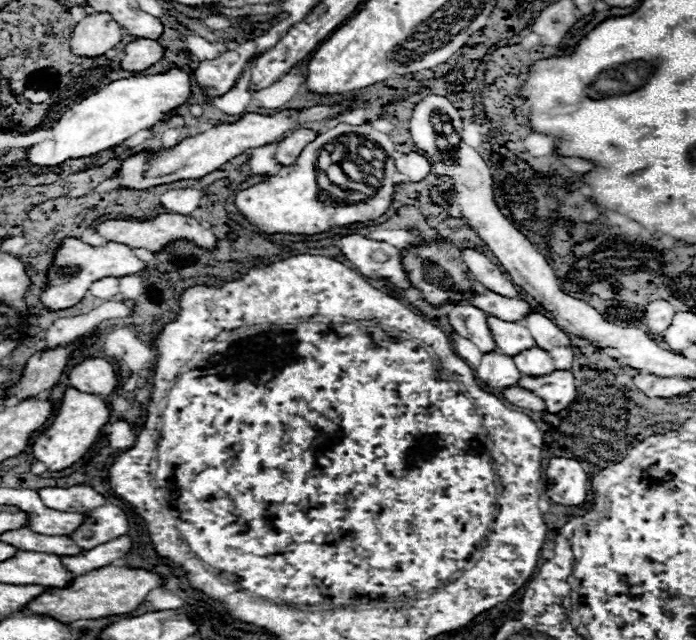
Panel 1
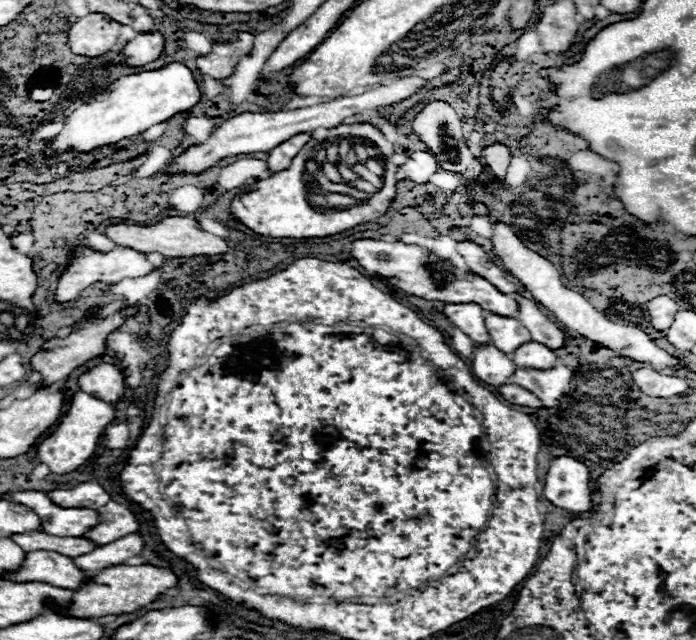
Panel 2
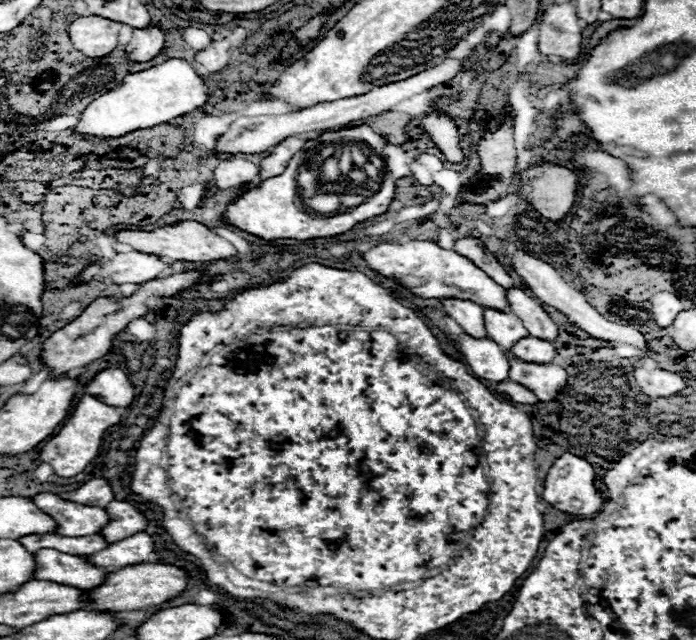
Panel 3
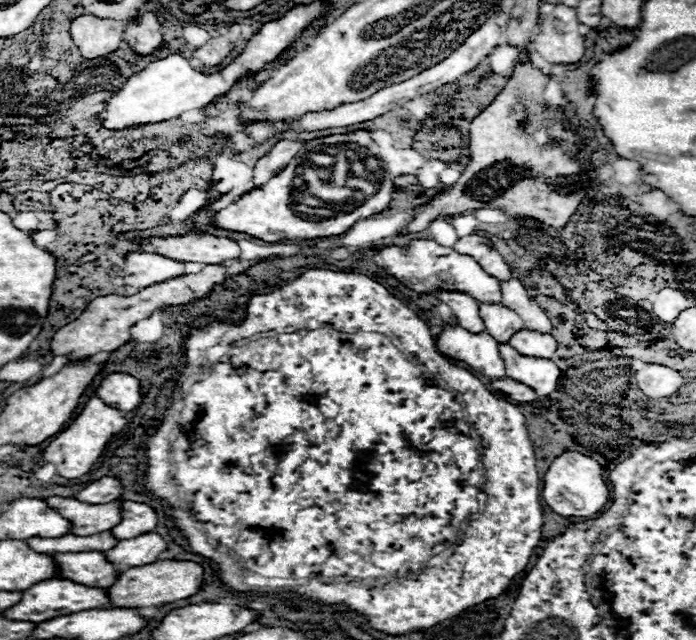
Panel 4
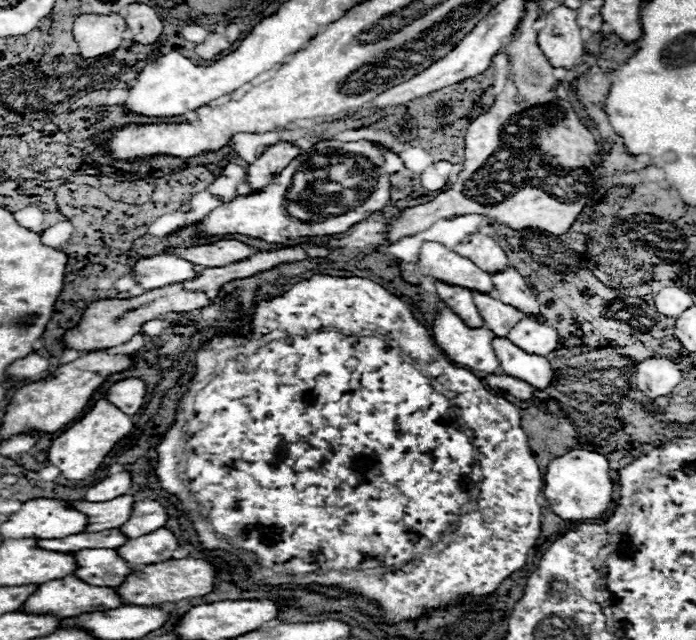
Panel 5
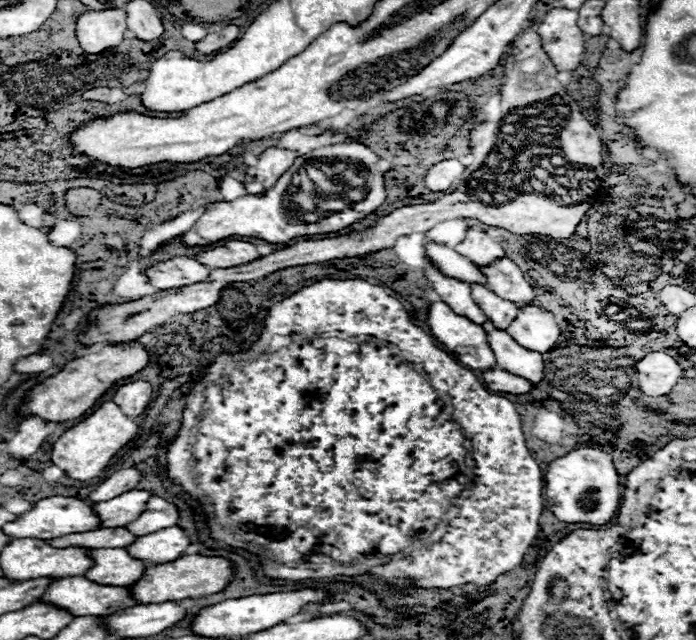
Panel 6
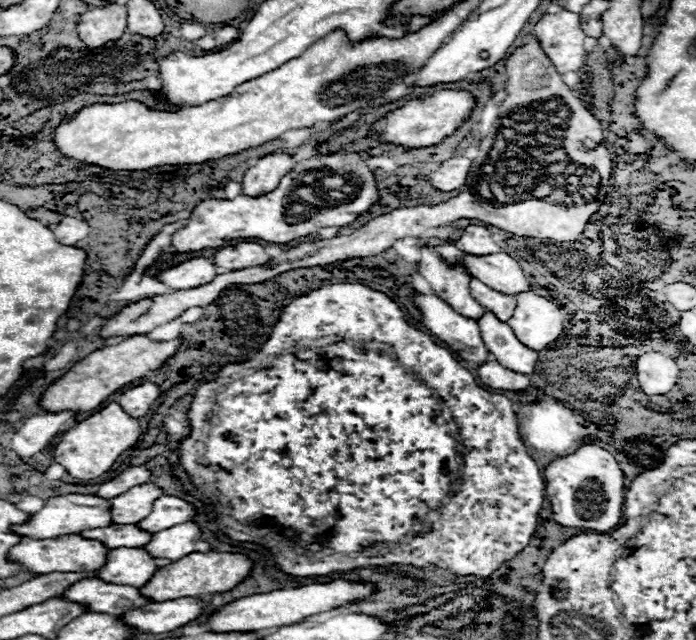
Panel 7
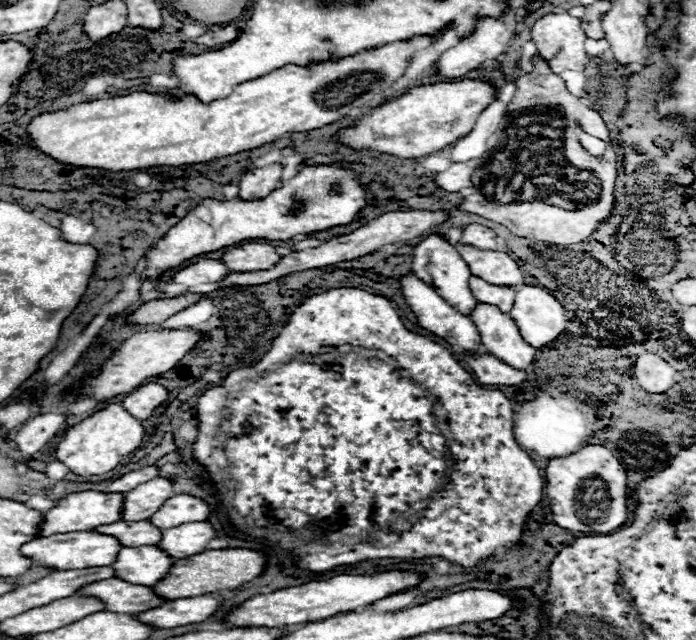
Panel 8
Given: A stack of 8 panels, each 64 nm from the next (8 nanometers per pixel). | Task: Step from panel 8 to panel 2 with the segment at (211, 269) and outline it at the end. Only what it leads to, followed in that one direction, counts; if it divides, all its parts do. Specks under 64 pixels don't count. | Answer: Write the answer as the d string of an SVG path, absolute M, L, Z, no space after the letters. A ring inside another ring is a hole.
M78 248L76 256L70 264L70 268L62 274L58 288L56 288L56 300L58 302L68 302L74 300L84 288L88 288L94 282L120 282L124 278L140 278L140 276L148 276L150 272L154 272L156 266L150 264L146 260L144 254L132 250L132 248L118 248L112 250L108 254L100 254L100 252L92 252L88 248Z

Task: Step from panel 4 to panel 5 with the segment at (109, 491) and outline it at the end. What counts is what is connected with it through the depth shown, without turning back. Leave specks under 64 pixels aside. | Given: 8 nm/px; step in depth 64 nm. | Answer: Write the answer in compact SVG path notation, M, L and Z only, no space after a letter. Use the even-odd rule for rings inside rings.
M124 470L124 472L118 472L114 476L104 478L96 486L92 486L86 492L84 500L88 500L88 502L106 502L106 500L112 500L116 496L126 494L130 490L130 486L132 486L132 474Z

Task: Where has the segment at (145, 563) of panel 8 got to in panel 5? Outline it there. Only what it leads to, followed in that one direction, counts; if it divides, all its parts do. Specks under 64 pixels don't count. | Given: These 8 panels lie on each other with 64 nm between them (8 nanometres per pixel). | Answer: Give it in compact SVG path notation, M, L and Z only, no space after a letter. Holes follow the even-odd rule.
M86 548L76 552L76 560L80 568L74 572L80 580L94 586L120 586L128 574L136 572L116 550L106 548Z

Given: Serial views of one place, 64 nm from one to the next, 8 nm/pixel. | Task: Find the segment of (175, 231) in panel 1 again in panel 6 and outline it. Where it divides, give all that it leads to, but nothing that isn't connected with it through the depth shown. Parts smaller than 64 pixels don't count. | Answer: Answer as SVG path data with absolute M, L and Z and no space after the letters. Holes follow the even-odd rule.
M230 240L224 246L200 252L196 256L196 260L200 260L202 264L206 264L210 268L234 268L234 266L248 264L258 258L262 258L258 248L254 244L242 242L242 240Z

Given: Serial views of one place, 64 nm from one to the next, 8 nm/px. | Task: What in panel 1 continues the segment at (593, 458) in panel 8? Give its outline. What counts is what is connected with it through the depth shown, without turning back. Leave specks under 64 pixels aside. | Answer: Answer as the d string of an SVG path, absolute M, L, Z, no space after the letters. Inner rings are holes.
M552 458L546 470L546 494L554 504L582 506L586 502L588 476L578 460Z

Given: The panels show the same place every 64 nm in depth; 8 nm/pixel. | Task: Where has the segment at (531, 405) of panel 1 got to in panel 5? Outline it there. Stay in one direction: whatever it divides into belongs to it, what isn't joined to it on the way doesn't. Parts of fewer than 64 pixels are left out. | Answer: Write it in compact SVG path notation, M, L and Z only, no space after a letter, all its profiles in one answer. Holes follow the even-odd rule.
M488 374L486 384L494 390L502 390L502 392L516 396L516 398L522 398L522 400L528 400L534 394L534 388L528 382L518 380L514 376L508 376L508 374Z

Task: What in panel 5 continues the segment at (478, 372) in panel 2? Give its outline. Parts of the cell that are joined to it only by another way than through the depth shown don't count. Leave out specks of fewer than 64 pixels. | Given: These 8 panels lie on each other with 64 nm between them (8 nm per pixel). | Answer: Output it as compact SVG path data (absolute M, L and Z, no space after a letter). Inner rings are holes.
M442 308L436 312L432 336L450 360L486 374L500 372L500 362L492 348L494 334L488 328L468 328L450 308Z

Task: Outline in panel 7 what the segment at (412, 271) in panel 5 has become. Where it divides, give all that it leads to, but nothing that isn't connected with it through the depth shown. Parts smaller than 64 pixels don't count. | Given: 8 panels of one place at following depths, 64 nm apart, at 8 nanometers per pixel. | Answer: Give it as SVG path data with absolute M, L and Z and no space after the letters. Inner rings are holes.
M442 244L442 246L436 246L434 248L442 258L446 258L446 260L450 260L450 262L454 262L454 260L460 260L460 262L464 262L464 258L462 258L462 252L454 246L454 244Z

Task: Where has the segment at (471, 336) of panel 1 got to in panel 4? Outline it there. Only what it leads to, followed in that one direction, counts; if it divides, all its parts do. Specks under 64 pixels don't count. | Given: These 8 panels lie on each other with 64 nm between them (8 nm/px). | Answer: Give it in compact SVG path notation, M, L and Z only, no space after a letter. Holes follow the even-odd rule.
M438 292L438 298L452 308L458 324L470 332L482 332L484 322L478 314L478 302L464 292Z

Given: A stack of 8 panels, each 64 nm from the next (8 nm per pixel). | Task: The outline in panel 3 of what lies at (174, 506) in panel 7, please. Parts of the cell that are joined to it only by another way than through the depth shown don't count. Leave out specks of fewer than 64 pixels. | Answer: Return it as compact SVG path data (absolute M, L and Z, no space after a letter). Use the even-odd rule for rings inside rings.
M112 500L106 506L106 510L110 512L112 522L100 534L104 534L106 540L110 540L110 542L118 542L122 538L134 536L148 528L148 518L144 516L144 512L140 512L136 506L132 506L128 502Z

